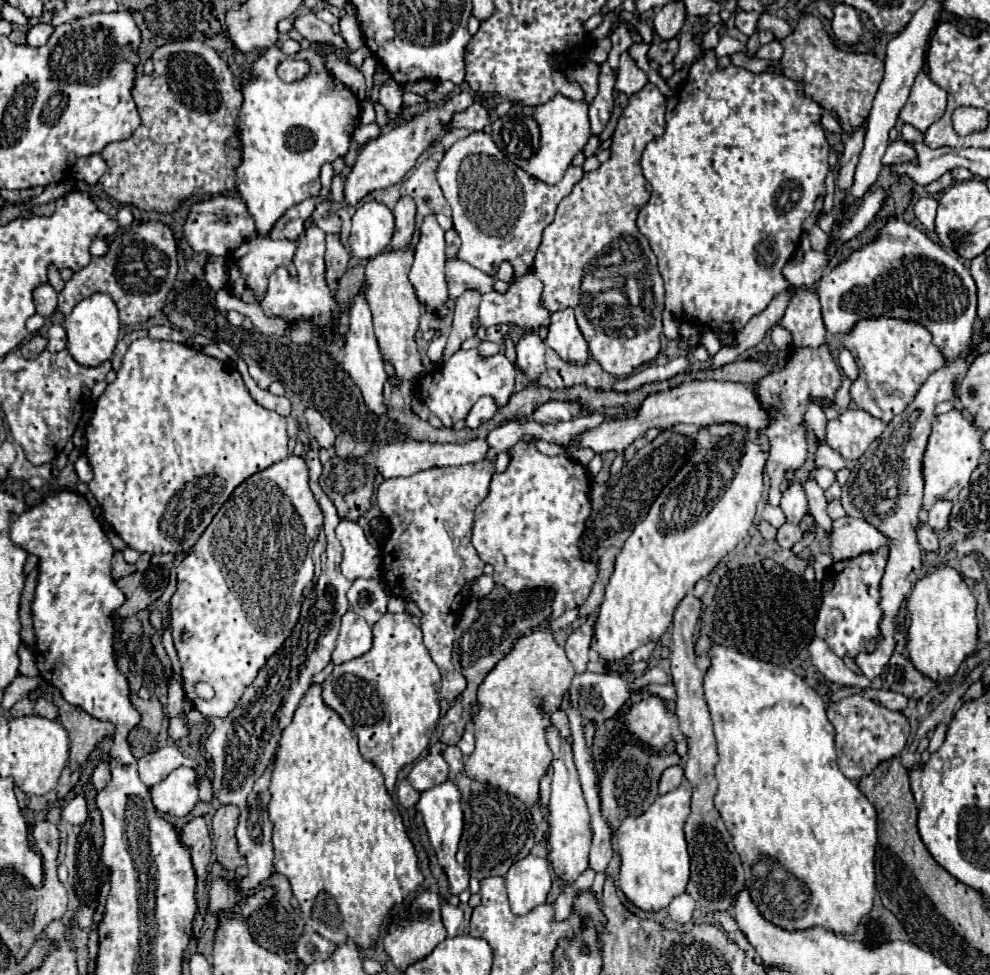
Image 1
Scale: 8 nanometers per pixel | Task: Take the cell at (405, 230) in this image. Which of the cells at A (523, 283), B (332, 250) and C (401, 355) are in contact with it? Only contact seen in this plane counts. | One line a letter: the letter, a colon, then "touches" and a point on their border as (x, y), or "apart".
A: apart
B: apart
C: touches (398, 247)

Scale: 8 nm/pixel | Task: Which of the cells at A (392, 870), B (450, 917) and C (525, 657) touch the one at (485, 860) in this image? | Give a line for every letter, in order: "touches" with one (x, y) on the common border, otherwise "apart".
A: apart
B: apart
C: touches (493, 786)

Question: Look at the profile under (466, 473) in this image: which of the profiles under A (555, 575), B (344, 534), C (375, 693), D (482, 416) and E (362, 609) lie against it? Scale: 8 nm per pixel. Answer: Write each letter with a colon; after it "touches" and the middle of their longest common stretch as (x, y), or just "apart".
A: touches (473, 521)
B: touches (381, 561)
C: touches (432, 660)
D: apart
E: touches (386, 585)

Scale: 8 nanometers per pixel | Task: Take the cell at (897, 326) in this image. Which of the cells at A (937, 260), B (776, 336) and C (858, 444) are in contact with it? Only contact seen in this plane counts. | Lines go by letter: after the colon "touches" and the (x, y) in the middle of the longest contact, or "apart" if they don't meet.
A: touches (904, 319)
B: apart
C: touches (870, 414)

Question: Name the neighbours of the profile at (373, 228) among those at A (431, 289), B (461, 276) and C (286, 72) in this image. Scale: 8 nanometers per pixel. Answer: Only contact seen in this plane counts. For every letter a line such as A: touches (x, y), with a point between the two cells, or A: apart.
A: apart
B: apart
C: apart

